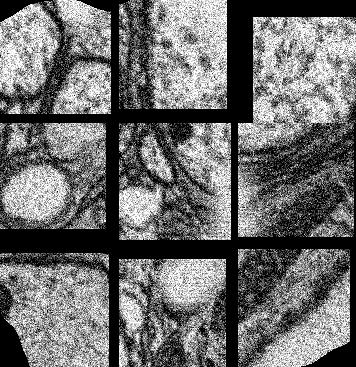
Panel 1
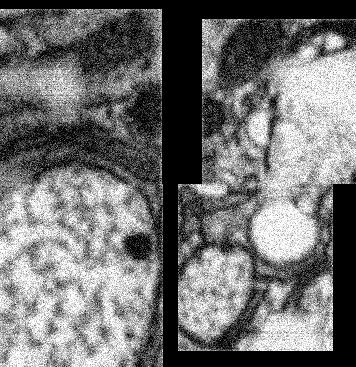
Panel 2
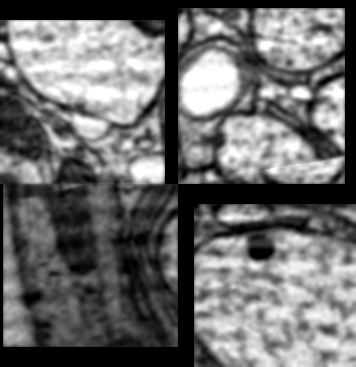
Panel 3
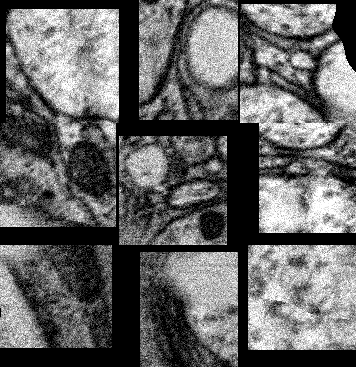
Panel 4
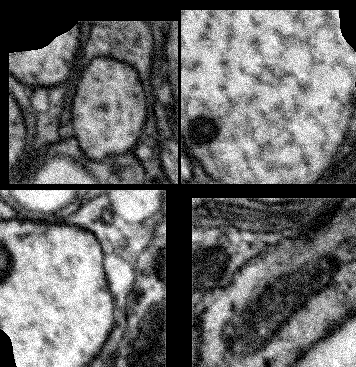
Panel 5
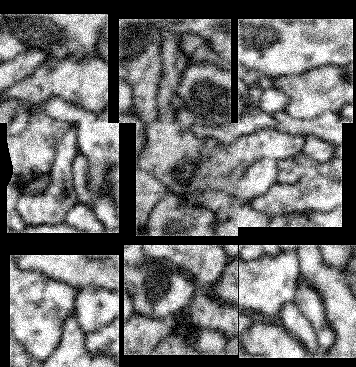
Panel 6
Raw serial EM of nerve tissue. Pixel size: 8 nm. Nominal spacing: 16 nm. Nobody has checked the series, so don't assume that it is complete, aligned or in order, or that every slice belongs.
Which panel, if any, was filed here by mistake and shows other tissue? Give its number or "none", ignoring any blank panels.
6

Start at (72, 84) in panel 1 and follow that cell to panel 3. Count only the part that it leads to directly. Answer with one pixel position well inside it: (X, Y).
(264, 156)

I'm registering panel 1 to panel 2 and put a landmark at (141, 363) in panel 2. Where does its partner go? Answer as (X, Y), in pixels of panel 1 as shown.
(143, 22)

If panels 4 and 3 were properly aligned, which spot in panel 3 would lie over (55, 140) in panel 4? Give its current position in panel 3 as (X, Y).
(46, 147)

